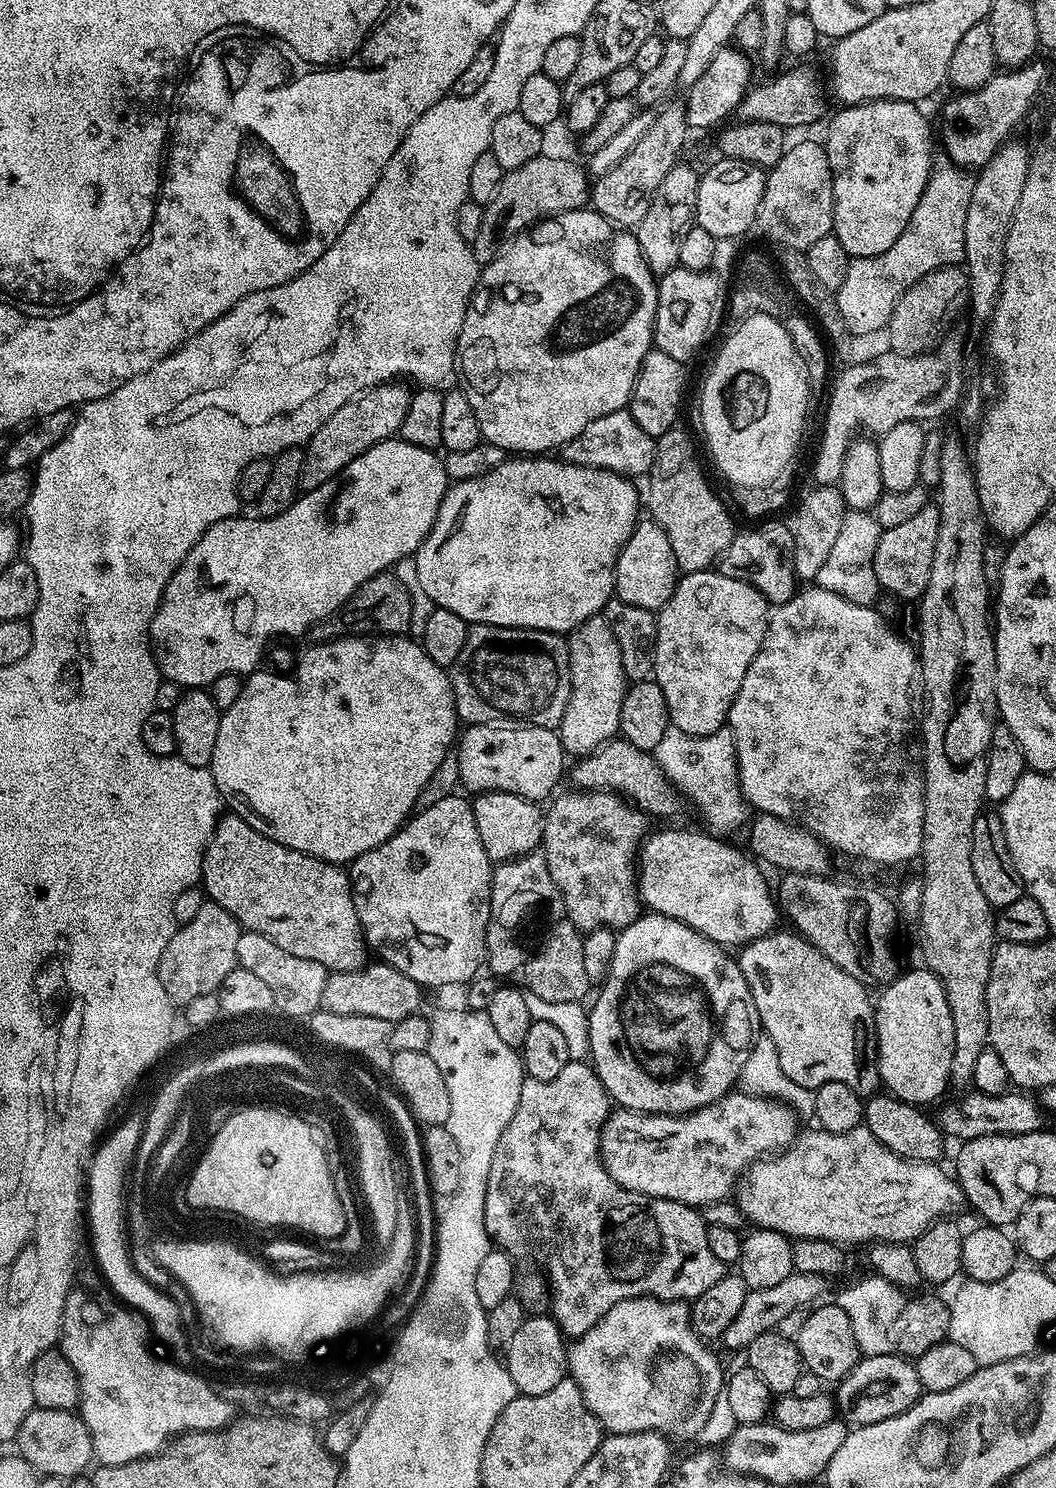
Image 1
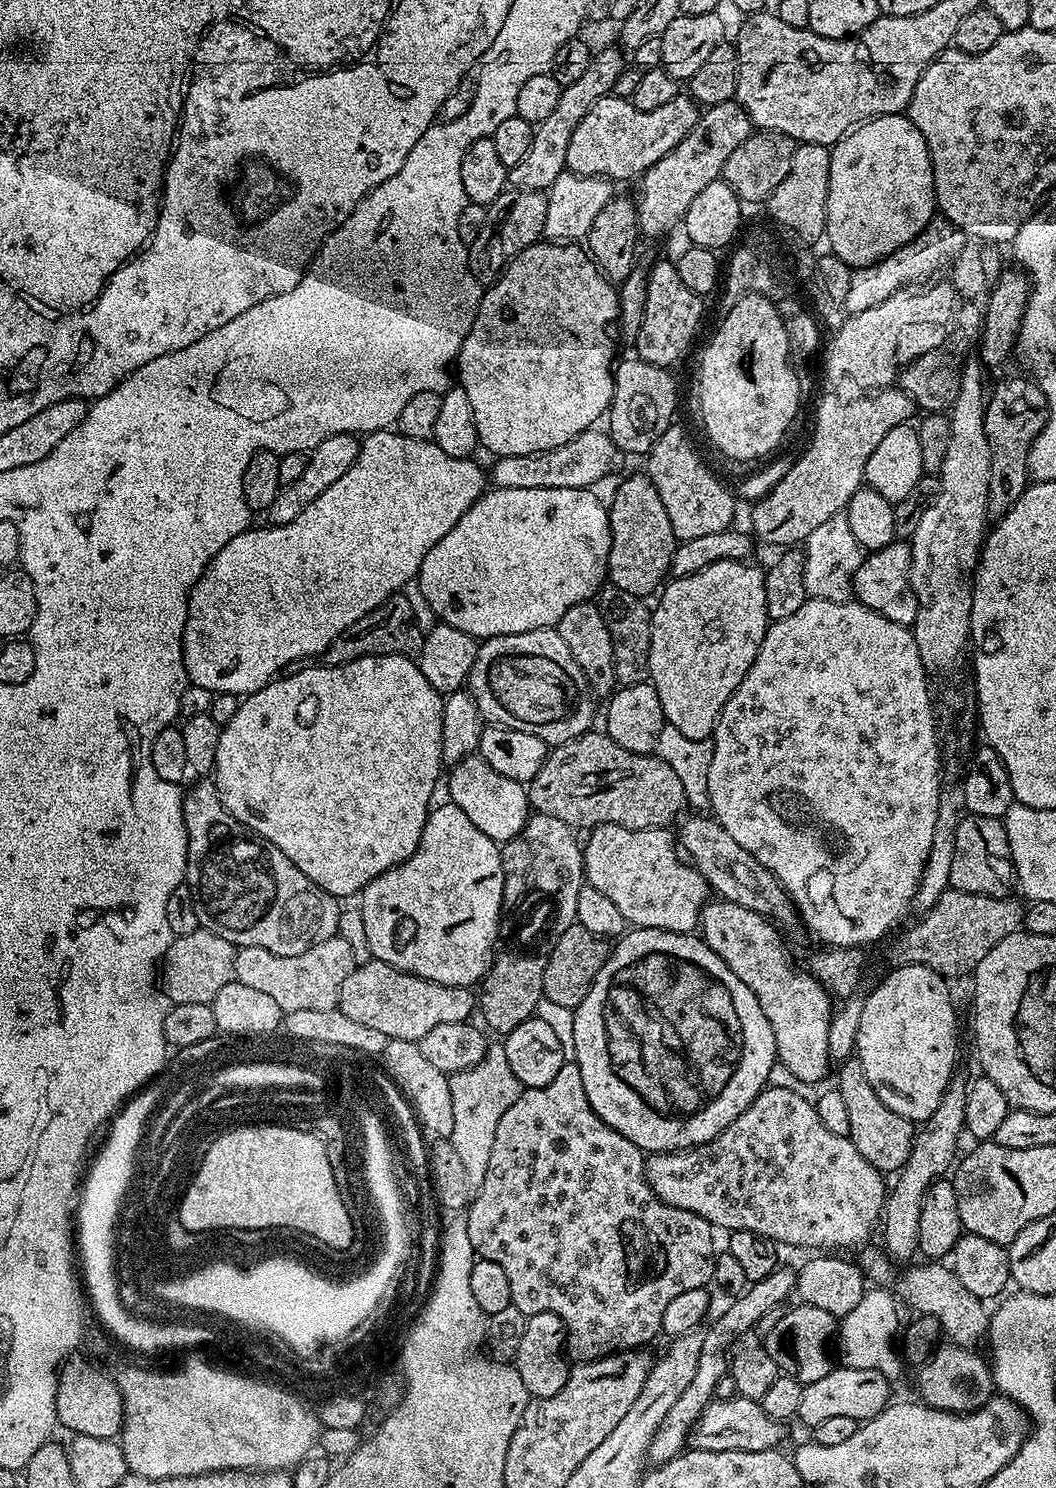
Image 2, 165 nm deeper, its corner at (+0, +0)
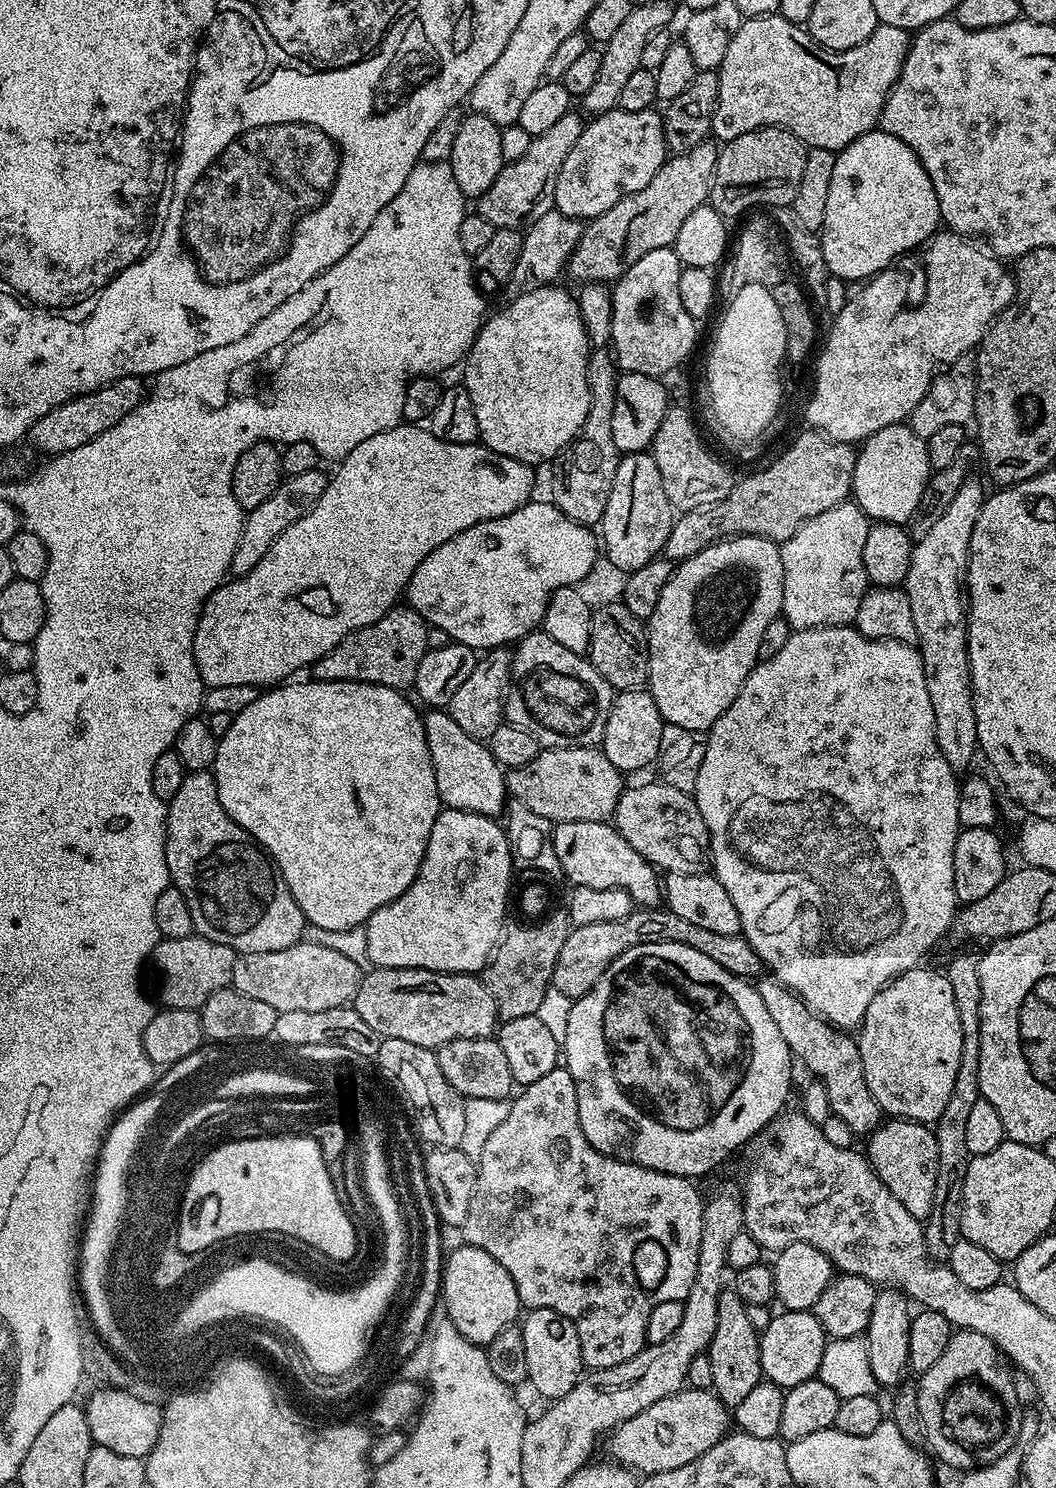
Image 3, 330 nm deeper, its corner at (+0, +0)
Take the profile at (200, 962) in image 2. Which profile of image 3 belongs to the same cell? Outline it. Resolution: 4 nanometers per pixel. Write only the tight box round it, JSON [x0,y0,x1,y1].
[154,934,237,1010]

